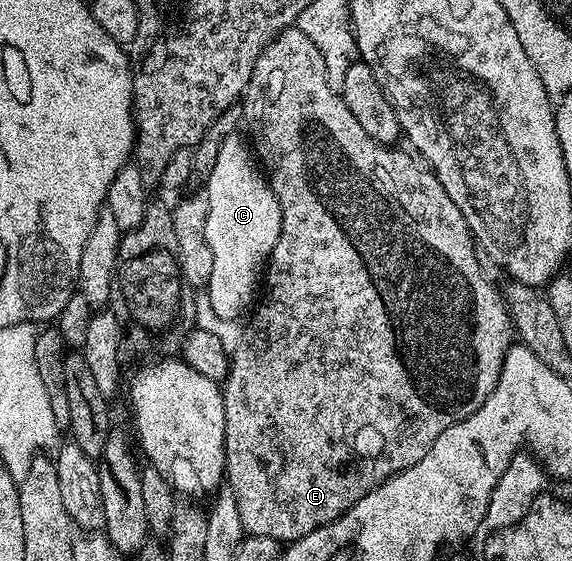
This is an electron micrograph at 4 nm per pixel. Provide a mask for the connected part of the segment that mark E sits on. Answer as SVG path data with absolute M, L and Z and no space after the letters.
M291 27L285 29L279 37L274 37L269 41L262 49L262 54L256 59L254 74L248 83L240 104L243 109L245 128L250 128L250 133L254 136L254 141L252 140L253 152L256 154L261 168L268 174L270 188L274 190L276 199L280 203L282 230L280 231L280 239L276 239L276 247L272 247L270 259L264 266L262 302L260 302L260 297L260 300L257 302L257 305L259 304L258 310L256 310L257 305L253 310L253 313L255 312L254 318L247 323L246 330L243 331L242 338L238 341L238 346L235 349L233 346L230 371L227 373L225 382L222 385L224 423L226 424L224 427L224 435L226 436L226 475L224 481L231 491L234 492L236 507L240 509L240 523L247 534L269 535L271 539L289 543L291 541L299 541L304 535L308 535L312 531L332 523L337 517L344 515L356 503L360 503L360 499L364 499L364 495L368 495L368 491L372 491L378 485L383 485L395 473L403 473L408 467L420 463L420 459L424 459L424 455L428 455L432 443L436 443L436 439L440 439L440 435L444 435L444 431L448 431L448 427L452 427L458 421L468 419L468 415L475 413L486 402L488 395L492 395L492 391L496 387L500 371L502 370L502 363L512 344L512 326L510 313L506 309L503 294L499 292L496 286L485 280L480 272L480 264L477 263L476 255L474 254L476 242L468 227L468 223L464 219L464 215L460 211L460 207L456 207L456 203L452 203L452 199L448 195L448 191L444 191L440 179L417 156L411 155L409 152L407 152L408 154L401 153L398 147L376 143L376 139L368 139L368 134L360 128L360 123L356 123L356 118L352 116L352 111L348 111L348 107L343 103L341 96L328 85L324 56L316 49L315 43L312 43L310 38L304 35L304 31L297 27Z

